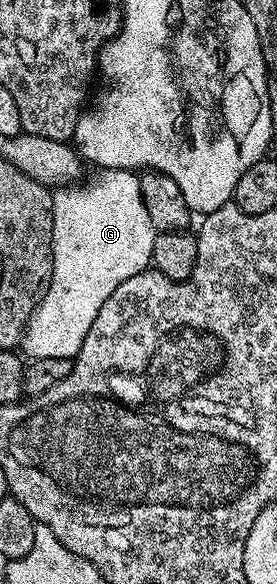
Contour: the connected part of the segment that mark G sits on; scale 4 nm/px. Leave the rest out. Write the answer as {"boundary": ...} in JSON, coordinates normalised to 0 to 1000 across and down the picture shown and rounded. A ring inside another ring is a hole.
{"boundary":[[[412,289],[365,295],[357,300],[365,303],[350,310],[325,312],[321,317],[217,320],[188,332],[195,464],[166,505],[144,514],[144,522],[105,546],[101,558],[87,562],[79,598],[90,606],[101,603],[105,613],[271,613],[310,580],[310,567],[325,567],[325,553],[339,553],[368,519],[383,519],[397,503],[430,488],[455,485],[455,478],[538,459],[567,396],[556,382],[542,382],[542,368],[513,341],[502,301],[473,289]]]}

